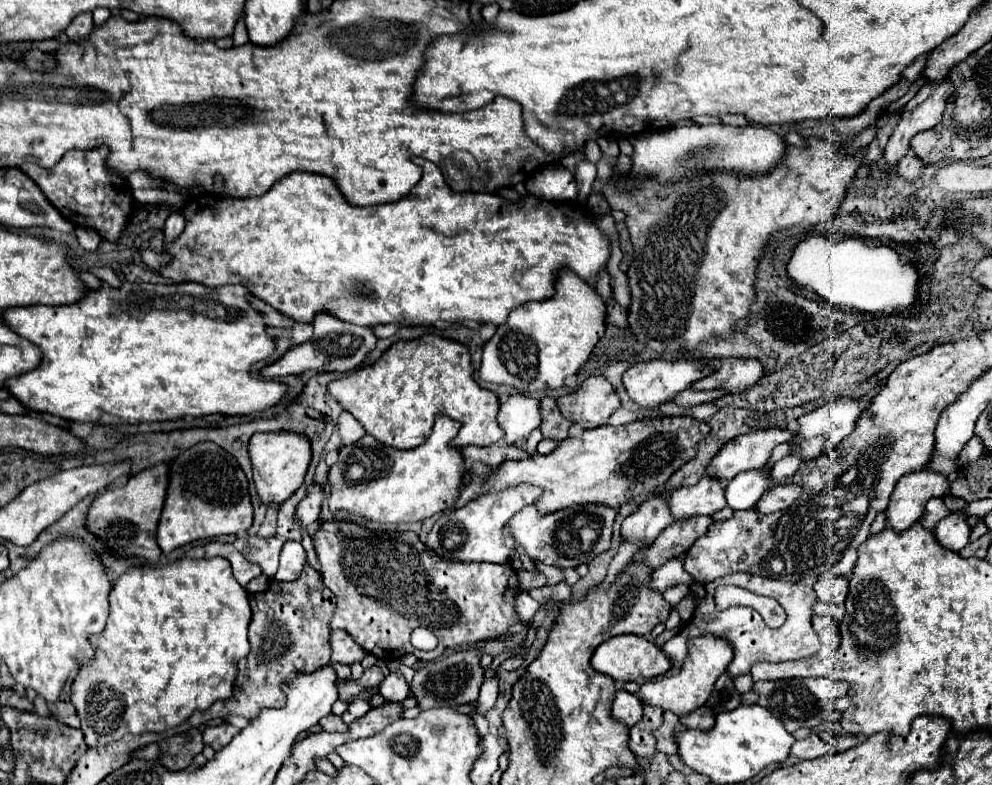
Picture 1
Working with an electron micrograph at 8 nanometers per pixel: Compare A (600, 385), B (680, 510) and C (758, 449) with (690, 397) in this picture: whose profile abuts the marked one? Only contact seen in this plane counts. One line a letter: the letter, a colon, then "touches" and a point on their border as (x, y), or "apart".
A: apart
B: apart
C: apart

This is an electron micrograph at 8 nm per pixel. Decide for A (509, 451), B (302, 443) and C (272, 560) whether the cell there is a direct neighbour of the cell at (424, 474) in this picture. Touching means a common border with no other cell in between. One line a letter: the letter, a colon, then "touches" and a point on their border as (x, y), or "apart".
A: touches (462, 454)
B: apart
C: apart

